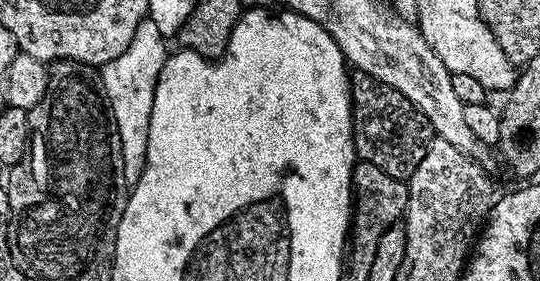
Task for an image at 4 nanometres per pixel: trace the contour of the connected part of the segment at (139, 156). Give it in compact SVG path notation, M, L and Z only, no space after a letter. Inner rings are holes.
M147 17L139 24L126 51L118 56L117 59L112 59L110 63L101 66L100 69L104 93L107 96L108 105L111 107L112 120L118 127L119 139L122 143L123 178L126 179L130 187L136 185L138 179L141 178L142 171L145 169L146 147L149 146L150 115L153 113L154 91L156 90L157 79L161 75L162 67L168 58L166 45L168 45L166 38L158 31L158 27L155 26L152 18Z

